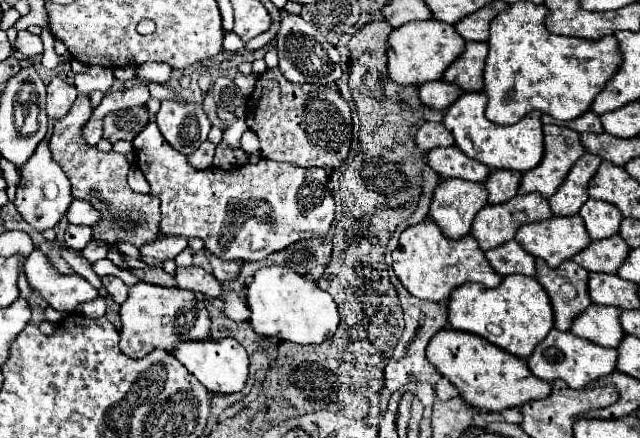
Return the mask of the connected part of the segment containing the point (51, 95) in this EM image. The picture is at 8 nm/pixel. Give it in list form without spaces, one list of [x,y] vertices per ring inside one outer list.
[[[52,78],[48,84],[48,100],[46,100],[46,114],[50,120],[60,120],[68,114],[74,100],[78,96],[76,86],[66,84],[62,78]]]

